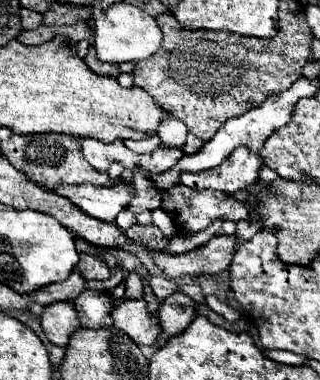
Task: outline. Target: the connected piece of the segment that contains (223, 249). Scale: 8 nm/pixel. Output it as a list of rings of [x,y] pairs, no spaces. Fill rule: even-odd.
[[[213,236],[207,244],[185,254],[165,254],[151,248],[143,250],[153,256],[159,270],[163,270],[169,278],[219,274],[231,264],[231,256],[235,252],[235,236]]]

